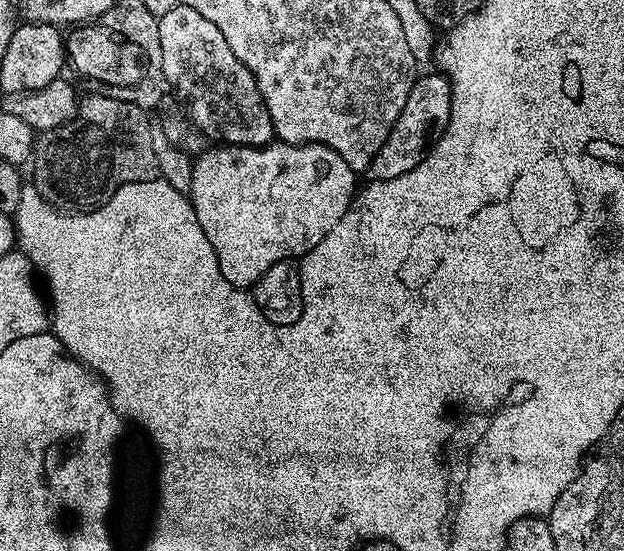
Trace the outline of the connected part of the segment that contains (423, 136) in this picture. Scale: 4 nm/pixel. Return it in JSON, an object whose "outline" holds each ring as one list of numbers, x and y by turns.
{"outline":[[421,73,410,88,410,96,406,96,406,108,402,108,402,116,398,116,390,136,386,136,386,144,382,144,382,148,378,148,378,156,370,160,367,177,374,182,385,182,415,168,427,156,429,149,440,139,441,132,446,128,450,120,451,99,452,89,445,74]]}

